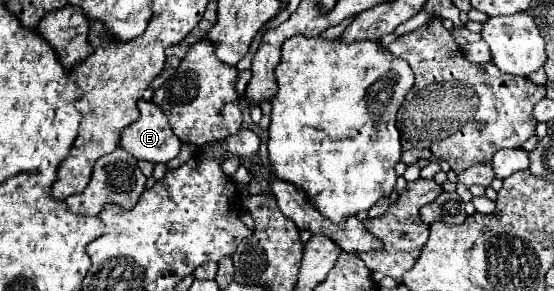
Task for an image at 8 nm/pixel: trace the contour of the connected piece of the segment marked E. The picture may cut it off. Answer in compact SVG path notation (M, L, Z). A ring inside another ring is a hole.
M137 101L141 117L123 129L119 147L135 159L151 163L167 163L181 149L179 137L171 131L165 113L153 101Z

